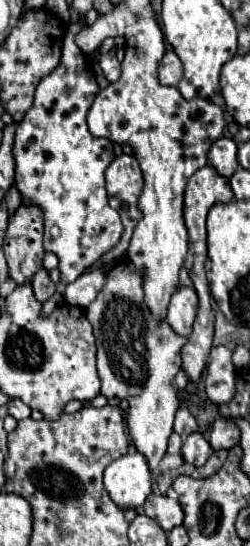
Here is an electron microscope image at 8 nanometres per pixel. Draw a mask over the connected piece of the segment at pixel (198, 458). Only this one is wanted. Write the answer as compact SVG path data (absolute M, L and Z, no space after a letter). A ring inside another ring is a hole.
M201 432L189 434L181 446L181 456L185 458L185 462L189 462L193 466L203 466L207 462L207 458L211 456L211 452L213 452L213 448Z

